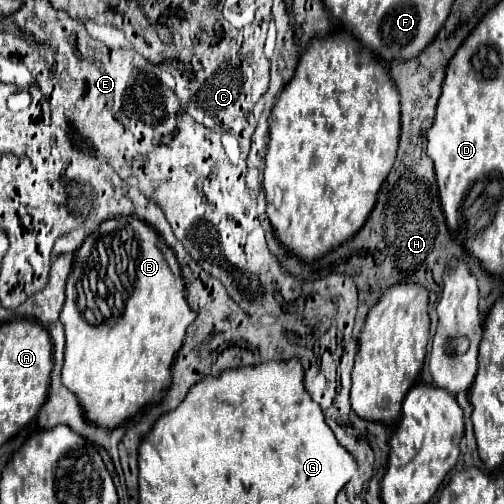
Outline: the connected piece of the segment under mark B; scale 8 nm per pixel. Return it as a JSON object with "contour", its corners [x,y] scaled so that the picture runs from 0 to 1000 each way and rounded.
{"contour":[[[266,427],[222,431],[206,442],[198,442],[198,450],[190,458],[183,458],[167,474],[163,490],[147,502],[143,538],[139,538],[139,550],[131,562],[131,597],[127,597],[123,625],[119,625],[119,637],[127,645],[127,661],[131,661],[131,708],[127,708],[127,728],[123,728],[123,760],[127,760],[127,768],[135,768],[135,776],[143,776],[155,788],[155,796],[171,819],[171,831],[179,839],[190,839],[194,847],[222,851],[222,847],[242,843],[250,831],[266,827],[266,819],[278,815],[290,800],[317,796],[321,776],[337,764],[333,760],[337,756],[337,724],[341,724],[349,700],[357,696],[369,657],[385,641],[385,633],[389,633],[389,621],[373,609],[373,601],[365,593],[365,554],[361,554],[357,526],[349,518],[349,506],[337,490],[329,490],[325,474],[313,466],[313,458]]]}

